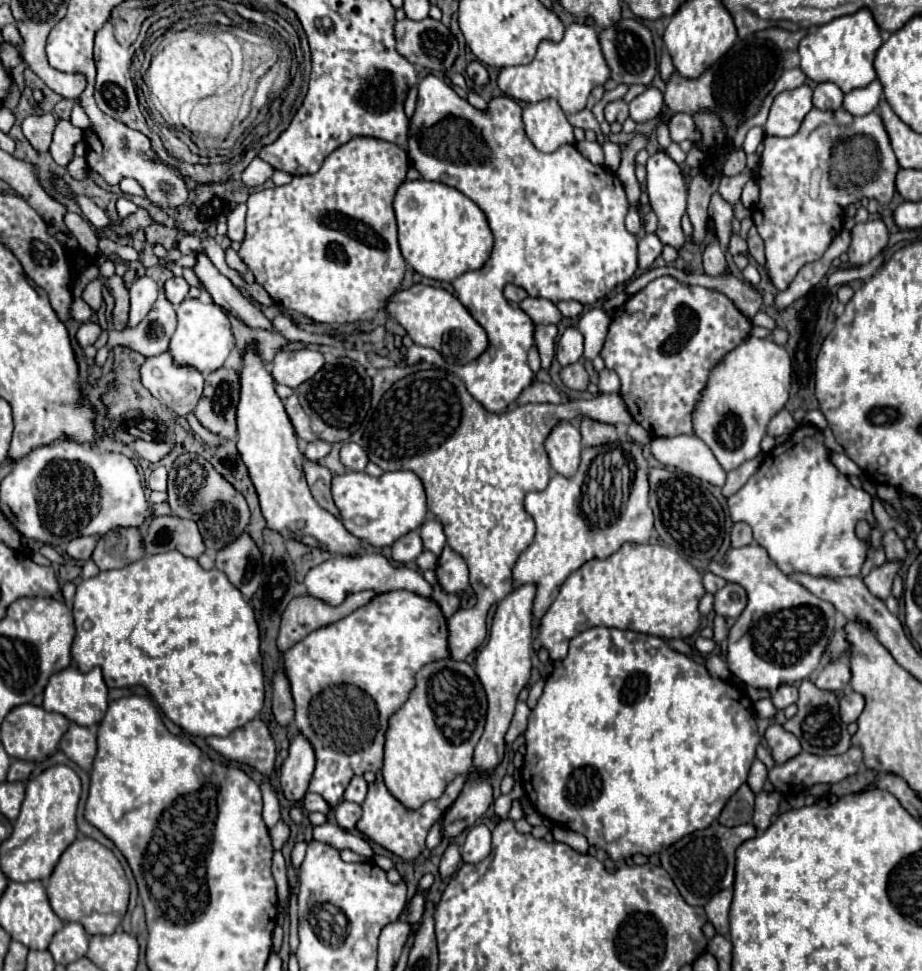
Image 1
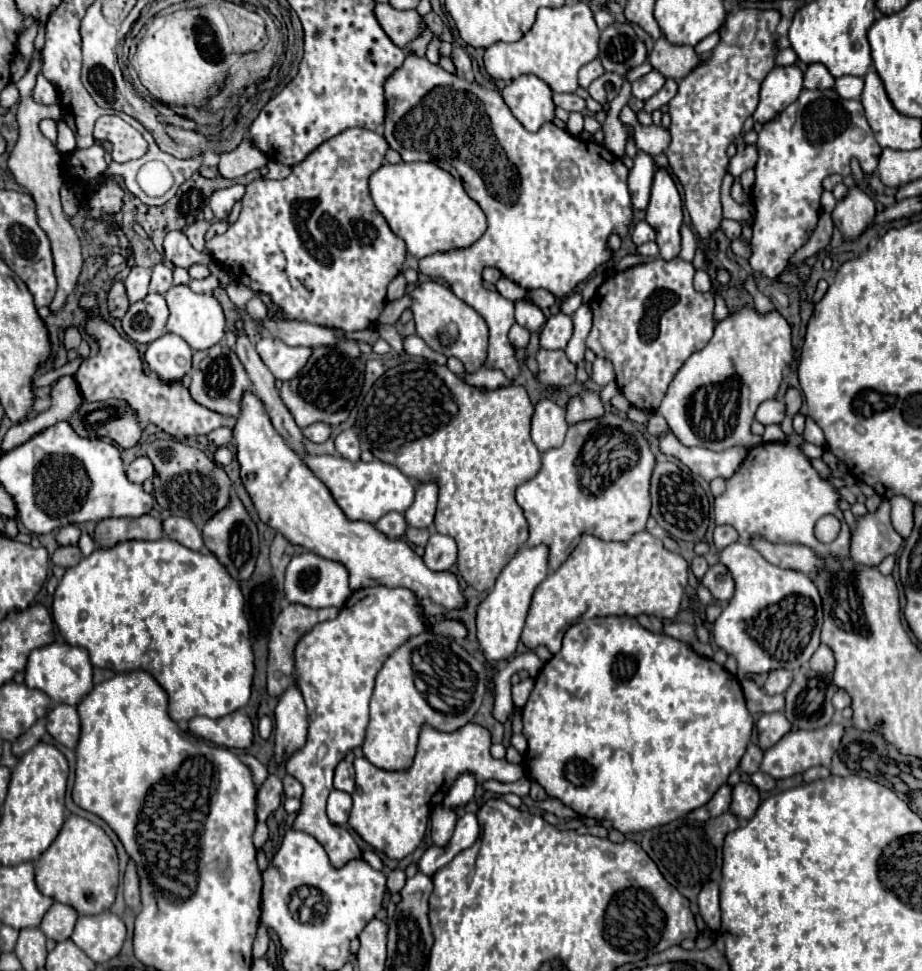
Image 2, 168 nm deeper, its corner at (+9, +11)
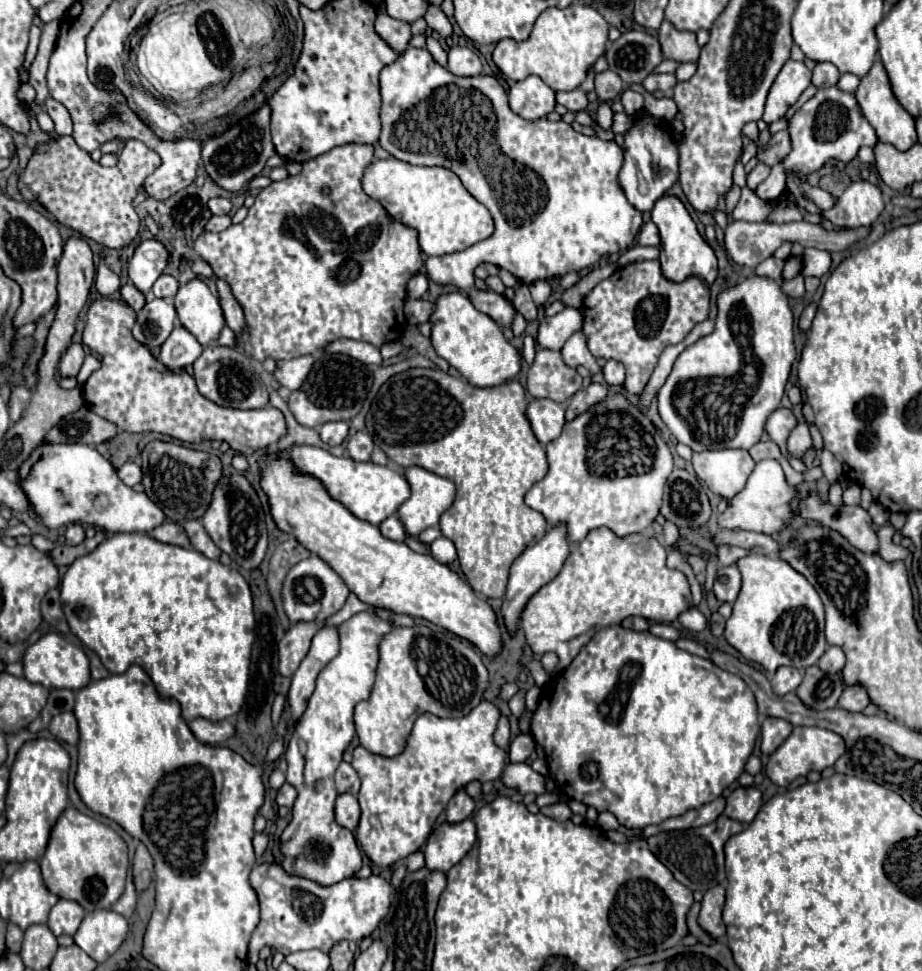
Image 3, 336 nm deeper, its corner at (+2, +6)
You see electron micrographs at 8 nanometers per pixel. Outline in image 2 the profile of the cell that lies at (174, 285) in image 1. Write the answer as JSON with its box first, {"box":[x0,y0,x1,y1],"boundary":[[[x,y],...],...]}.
{"box":[149,263,173,293],"boundary":[[[163,263],[155,265],[153,267],[153,275],[151,275],[151,285],[149,285],[149,291],[155,291],[155,293],[165,293],[173,287],[173,275],[171,275],[171,269]]]}

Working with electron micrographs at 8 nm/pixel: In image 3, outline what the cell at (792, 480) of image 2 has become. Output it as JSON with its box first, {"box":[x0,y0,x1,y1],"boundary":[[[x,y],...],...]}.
{"box":[718,460,798,534],"boundary":[[[760,460],[750,474],[744,490],[730,500],[730,508],[718,516],[718,526],[722,530],[750,530],[762,534],[778,534],[792,520],[790,502],[798,498],[796,486],[786,482],[784,470],[778,460]]]}

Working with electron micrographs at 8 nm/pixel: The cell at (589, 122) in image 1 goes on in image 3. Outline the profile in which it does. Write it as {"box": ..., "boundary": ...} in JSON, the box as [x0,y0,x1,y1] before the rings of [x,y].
{"box":[556,88,588,112],"boundary":[[[576,88],[572,92],[556,92],[556,102],[566,106],[570,112],[580,112],[580,110],[586,110],[586,106],[588,106],[586,94],[580,88]]]}

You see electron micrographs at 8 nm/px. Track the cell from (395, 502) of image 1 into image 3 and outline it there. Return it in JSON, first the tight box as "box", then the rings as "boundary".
{"box":[288,446,410,526],"boundary":[[[294,446],[288,450],[288,454],[296,470],[316,476],[326,486],[328,494],[334,500],[342,502],[356,518],[370,522],[374,526],[378,526],[384,518],[396,514],[398,508],[410,498],[410,486],[406,478],[390,466],[378,466],[372,462],[354,462],[348,456],[338,458],[314,446]]]}

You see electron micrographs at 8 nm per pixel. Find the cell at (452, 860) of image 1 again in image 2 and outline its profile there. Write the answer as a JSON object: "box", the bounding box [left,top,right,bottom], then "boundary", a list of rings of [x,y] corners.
{"box":[431,805,457,845],"boundary":[[[437,805],[433,809],[431,835],[433,835],[433,843],[435,845],[445,845],[449,841],[449,837],[453,835],[455,821],[457,821],[457,815],[455,815],[453,809],[449,809],[445,805]]]}

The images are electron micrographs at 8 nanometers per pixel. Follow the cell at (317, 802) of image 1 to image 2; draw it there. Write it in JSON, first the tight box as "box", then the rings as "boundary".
{"box":[283,775,303,797],"boundary":[[[285,775],[283,777],[283,793],[285,793],[285,797],[301,797],[301,793],[303,793],[303,787],[301,787],[301,783],[295,779],[295,777],[291,777],[291,775]]]}

